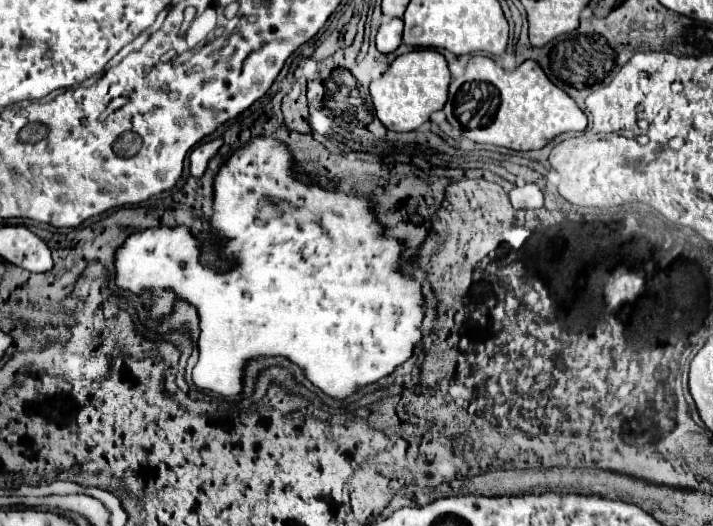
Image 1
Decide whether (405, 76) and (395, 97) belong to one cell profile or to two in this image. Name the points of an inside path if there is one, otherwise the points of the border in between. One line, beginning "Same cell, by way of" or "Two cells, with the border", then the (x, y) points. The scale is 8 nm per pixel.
Same cell, by way of (410, 94), (403, 99)

